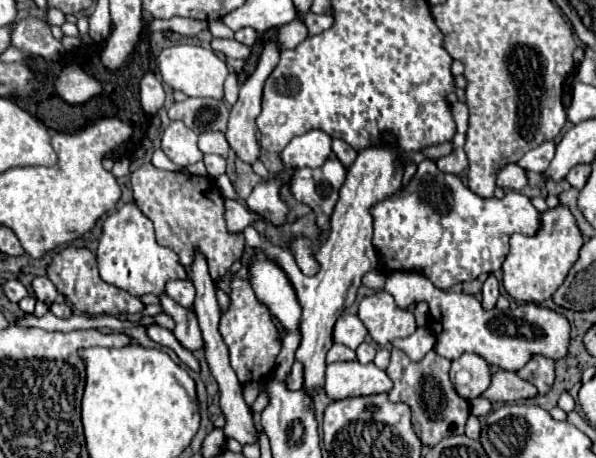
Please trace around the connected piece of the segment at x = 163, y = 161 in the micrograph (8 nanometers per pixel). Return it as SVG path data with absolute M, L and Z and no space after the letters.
M157 149L153 153L151 162L159 169L187 172L184 167L174 164L161 149Z

